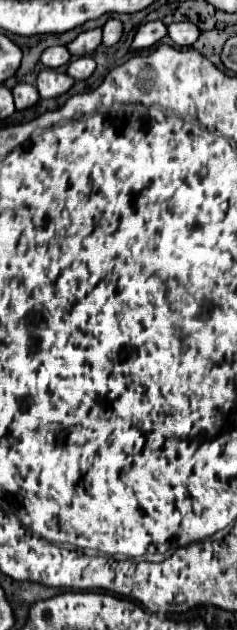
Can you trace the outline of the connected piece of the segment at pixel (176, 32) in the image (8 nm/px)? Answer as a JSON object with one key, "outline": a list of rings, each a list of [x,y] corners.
{"outline":[[[173,22],[169,24],[169,38],[177,46],[191,46],[199,38],[199,28],[191,22]]]}

